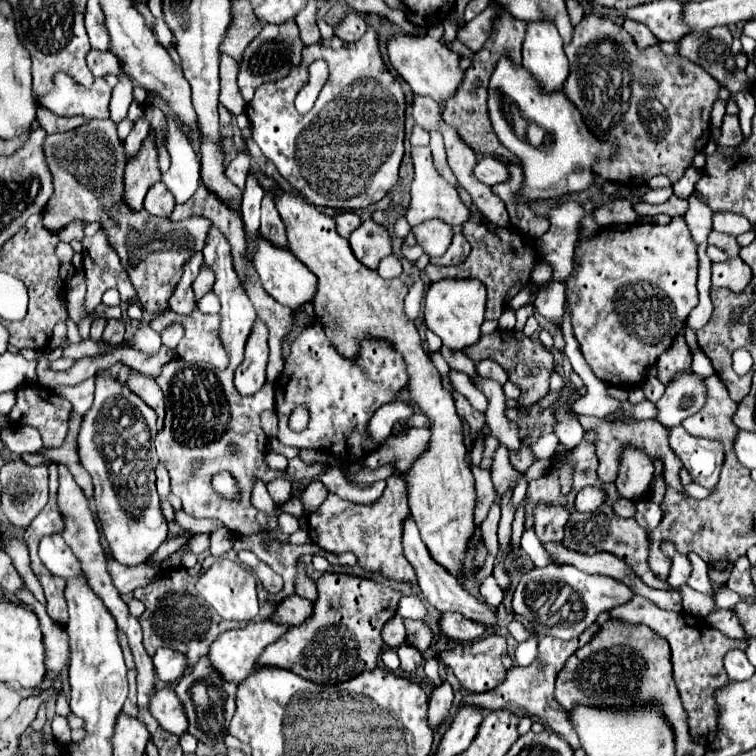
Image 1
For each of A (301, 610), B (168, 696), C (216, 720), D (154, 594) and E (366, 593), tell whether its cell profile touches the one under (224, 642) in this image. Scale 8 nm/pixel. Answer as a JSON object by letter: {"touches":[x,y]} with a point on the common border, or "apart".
{"A":{"touches":[279,623]},"B":"apart","C":{"touches":[219,672]},"D":{"touches":[222,633]},"E":{"touches":[268,645]}}

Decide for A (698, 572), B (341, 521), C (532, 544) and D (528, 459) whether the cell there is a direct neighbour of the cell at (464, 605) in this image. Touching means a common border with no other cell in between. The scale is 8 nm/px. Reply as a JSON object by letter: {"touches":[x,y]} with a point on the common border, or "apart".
{"A":"apart","B":{"touches":[403,550]},"C":"apart","D":"apart"}

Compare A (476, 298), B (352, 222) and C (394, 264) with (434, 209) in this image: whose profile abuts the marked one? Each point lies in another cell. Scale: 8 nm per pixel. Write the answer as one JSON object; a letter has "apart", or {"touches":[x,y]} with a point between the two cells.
{"A":"apart","B":"apart","C":"apart"}

